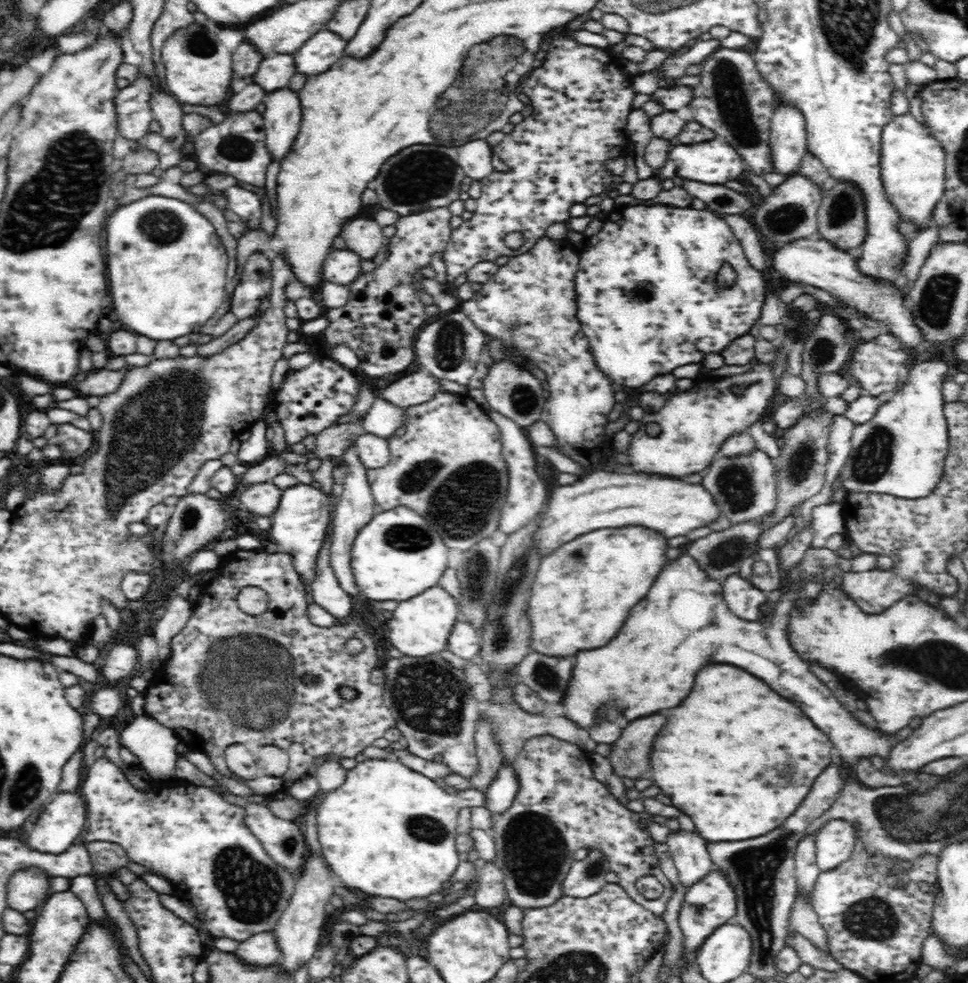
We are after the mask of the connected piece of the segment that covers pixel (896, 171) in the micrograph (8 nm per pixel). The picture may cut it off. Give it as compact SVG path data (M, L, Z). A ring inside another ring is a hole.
M909 112L902 116L894 115L882 129L881 157L879 160L884 194L896 210L896 214L904 221L912 221L920 230L931 225L933 211L938 202L944 199L945 192L945 149L940 141L935 139L928 125L920 124Z

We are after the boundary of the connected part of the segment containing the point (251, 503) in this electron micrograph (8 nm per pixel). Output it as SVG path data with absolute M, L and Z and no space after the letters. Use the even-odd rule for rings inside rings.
M271 482L254 484L240 493L242 506L258 516L271 517L278 508L283 490Z

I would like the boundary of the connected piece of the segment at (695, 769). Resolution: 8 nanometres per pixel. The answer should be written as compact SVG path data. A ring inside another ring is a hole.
M714 664L710 668L702 668L702 672L698 672L698 676L694 680L694 688L692 688L690 696L686 700L682 700L682 704L678 708L664 710L662 714L666 716L666 726L660 730L658 738L654 740L654 750L652 750L652 768L658 772L658 778L654 778L654 780L660 786L660 790L666 796L670 796L672 806L680 808L686 816L690 816L692 822L696 824L695 830L698 830L698 835L709 842L732 842L756 838L756 836L762 836L762 834L778 828L803 804L806 796L810 793L810 788L815 784L815 780L834 762L834 749L833 745L829 743L828 736L816 728L812 722L808 722L806 716L802 718L802 710L796 704L792 704L786 698L782 698L780 694L776 694L768 684L764 684L750 672L742 672L742 668L730 668L730 664L722 664L722 666Z

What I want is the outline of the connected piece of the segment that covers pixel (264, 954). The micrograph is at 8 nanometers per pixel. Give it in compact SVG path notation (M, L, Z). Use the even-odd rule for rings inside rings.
M273 931L253 935L245 942L239 943L235 952L244 962L253 964L253 966L274 964L274 962L278 962L280 957L280 950L273 936Z

